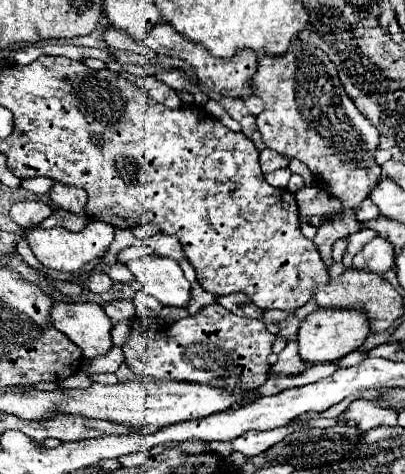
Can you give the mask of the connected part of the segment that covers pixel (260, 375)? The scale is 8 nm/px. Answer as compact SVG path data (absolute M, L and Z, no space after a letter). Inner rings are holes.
M214 303L202 307L196 315L162 327L150 337L144 331L138 333L130 329L122 351L126 355L126 365L136 375L144 375L146 365L146 373L154 379L182 379L222 389L232 389L242 381L248 389L258 389L264 385L270 371L268 355L272 353L274 339L276 335L268 333L260 319L238 317Z

